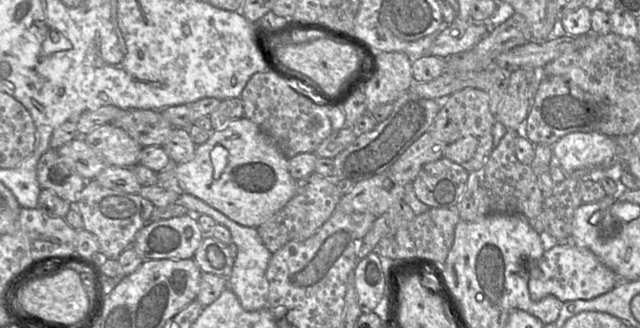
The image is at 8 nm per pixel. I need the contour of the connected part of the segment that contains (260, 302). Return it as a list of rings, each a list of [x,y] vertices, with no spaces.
[[[184,192],[179,195],[176,203],[185,206],[193,215],[209,215],[216,223],[222,224],[229,229],[232,242],[237,246],[237,257],[235,258],[231,274],[227,278],[228,288],[238,297],[245,311],[253,312],[265,308],[269,290],[266,270],[272,253],[263,244],[257,229],[236,223],[220,211],[189,193]]]

